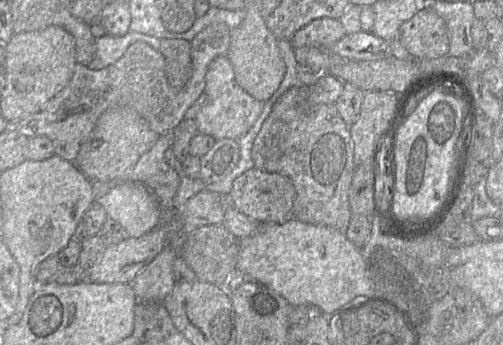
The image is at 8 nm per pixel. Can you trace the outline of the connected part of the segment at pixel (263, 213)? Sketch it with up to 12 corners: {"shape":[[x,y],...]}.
{"shape":[[256,167],[229,200],[259,223],[294,218],[289,177]]}

